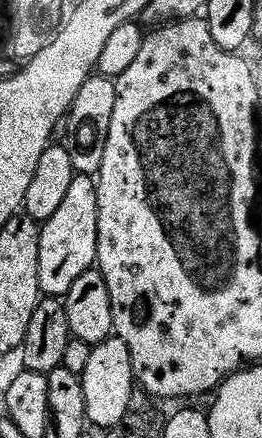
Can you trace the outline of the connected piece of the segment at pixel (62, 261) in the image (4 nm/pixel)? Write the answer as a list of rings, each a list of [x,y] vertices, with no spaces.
[[[74,175],[67,198],[51,214],[49,220],[40,225],[39,238],[39,286],[49,298],[64,298],[97,263],[99,238],[99,202],[97,201],[97,181],[92,176]]]

